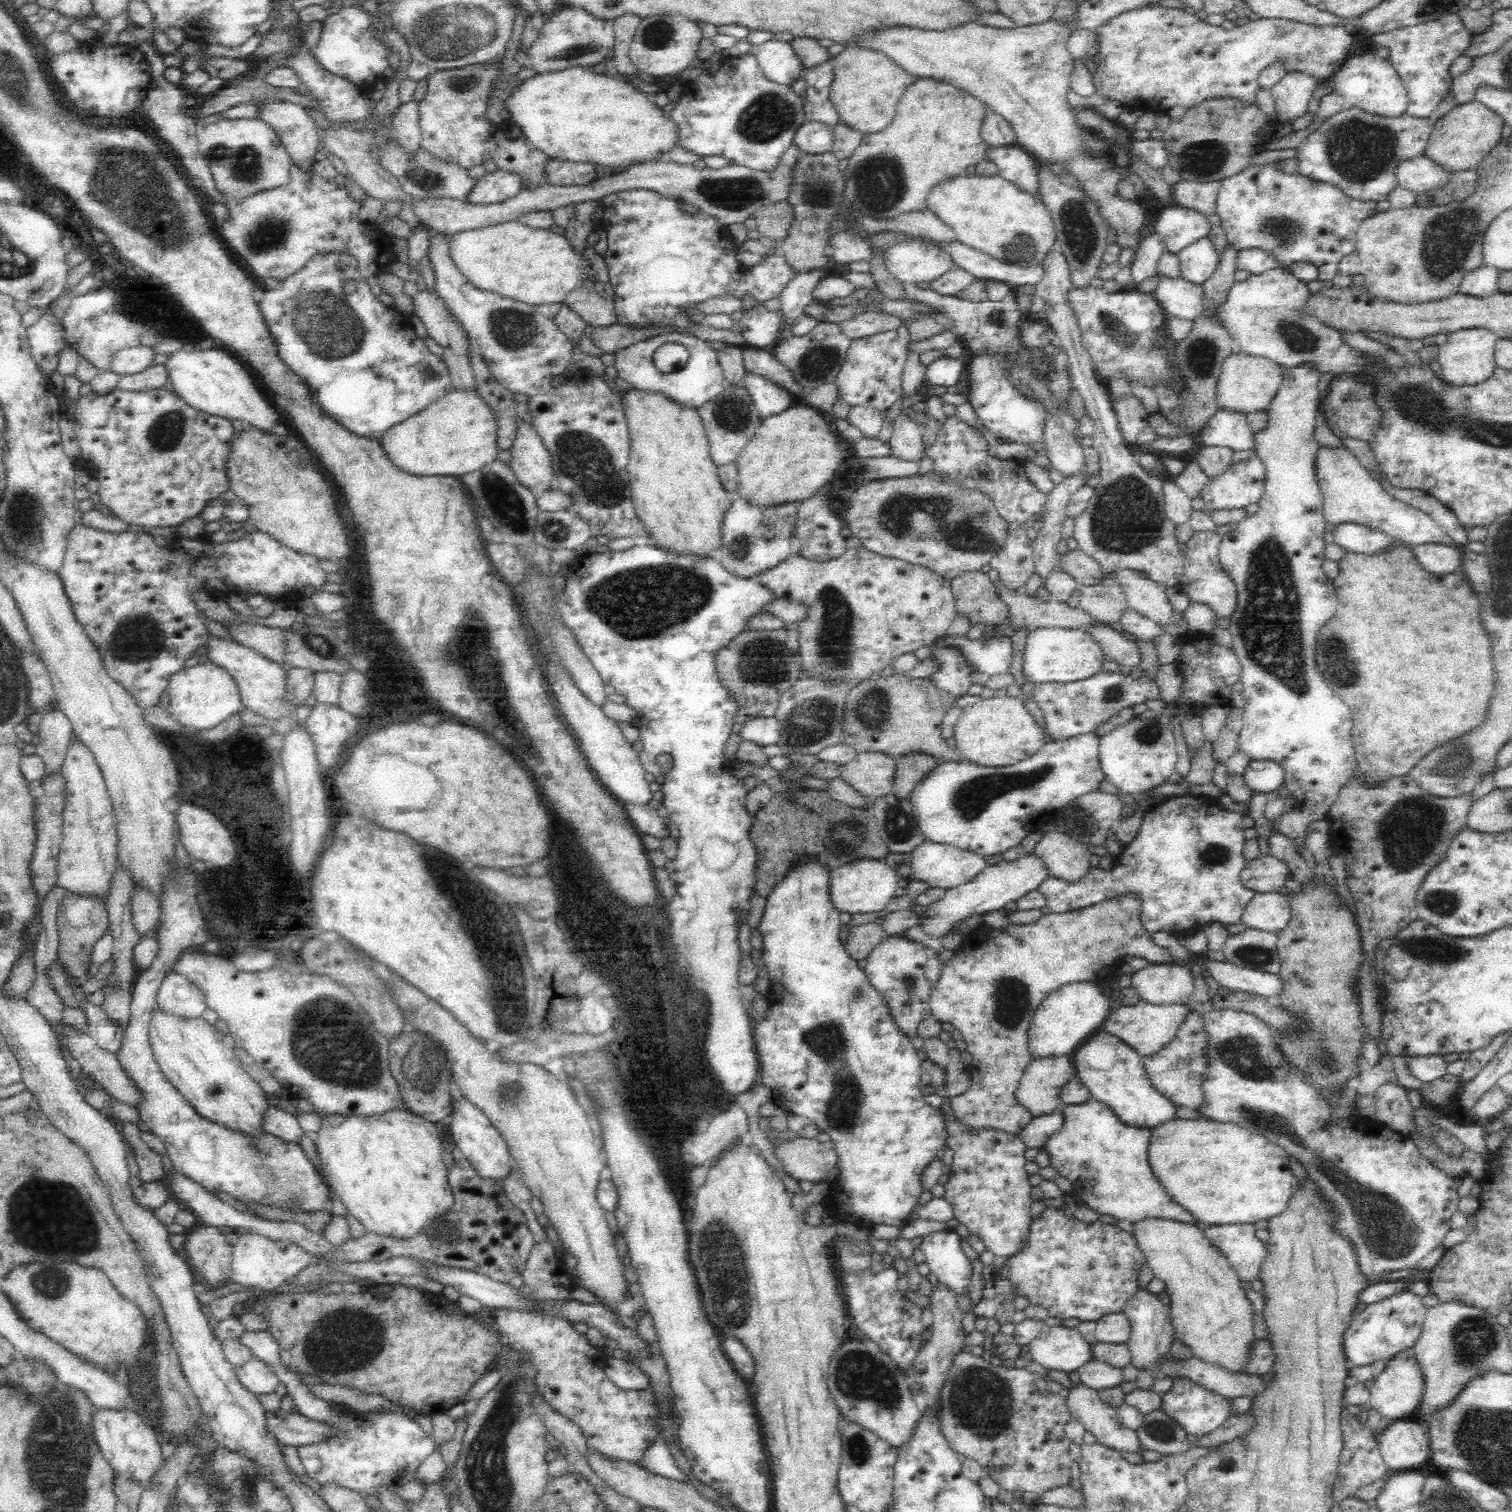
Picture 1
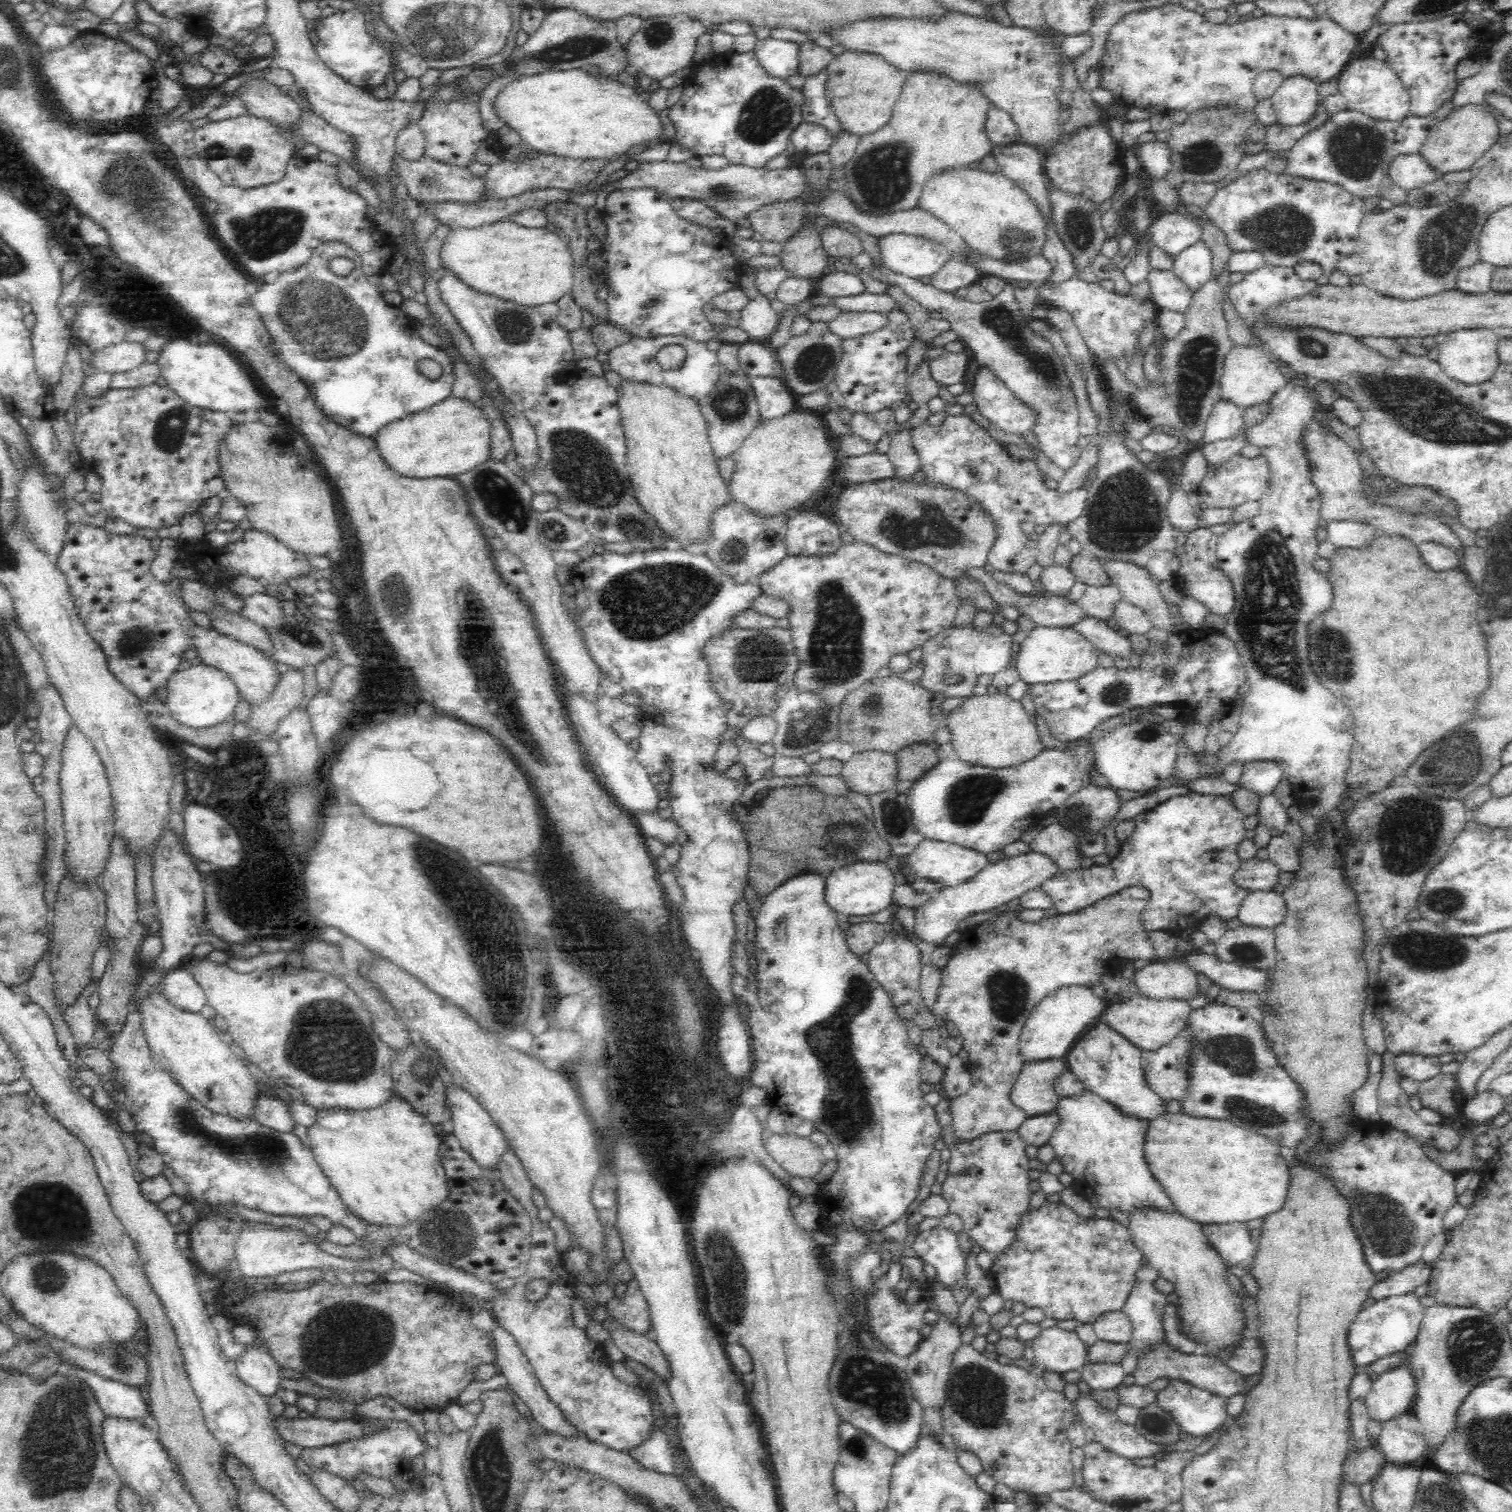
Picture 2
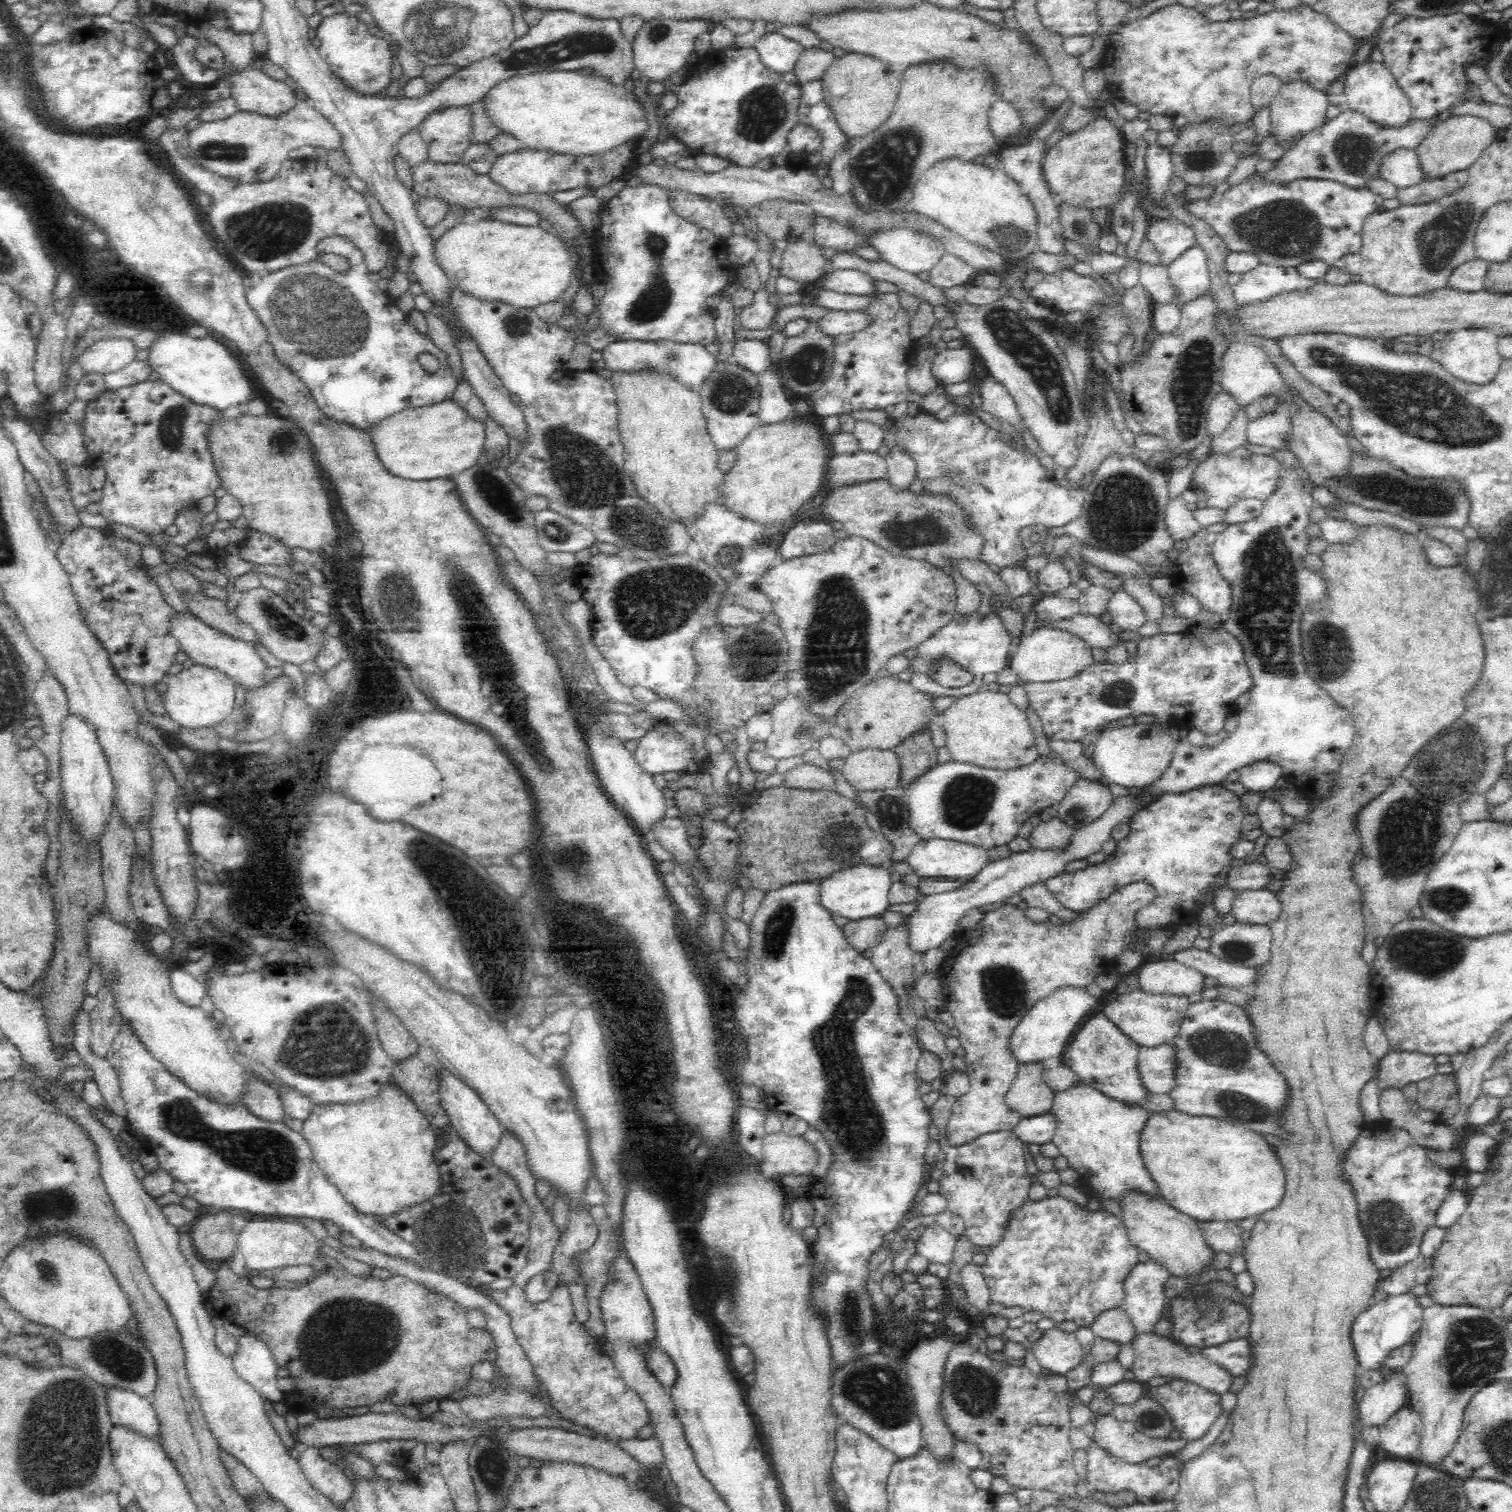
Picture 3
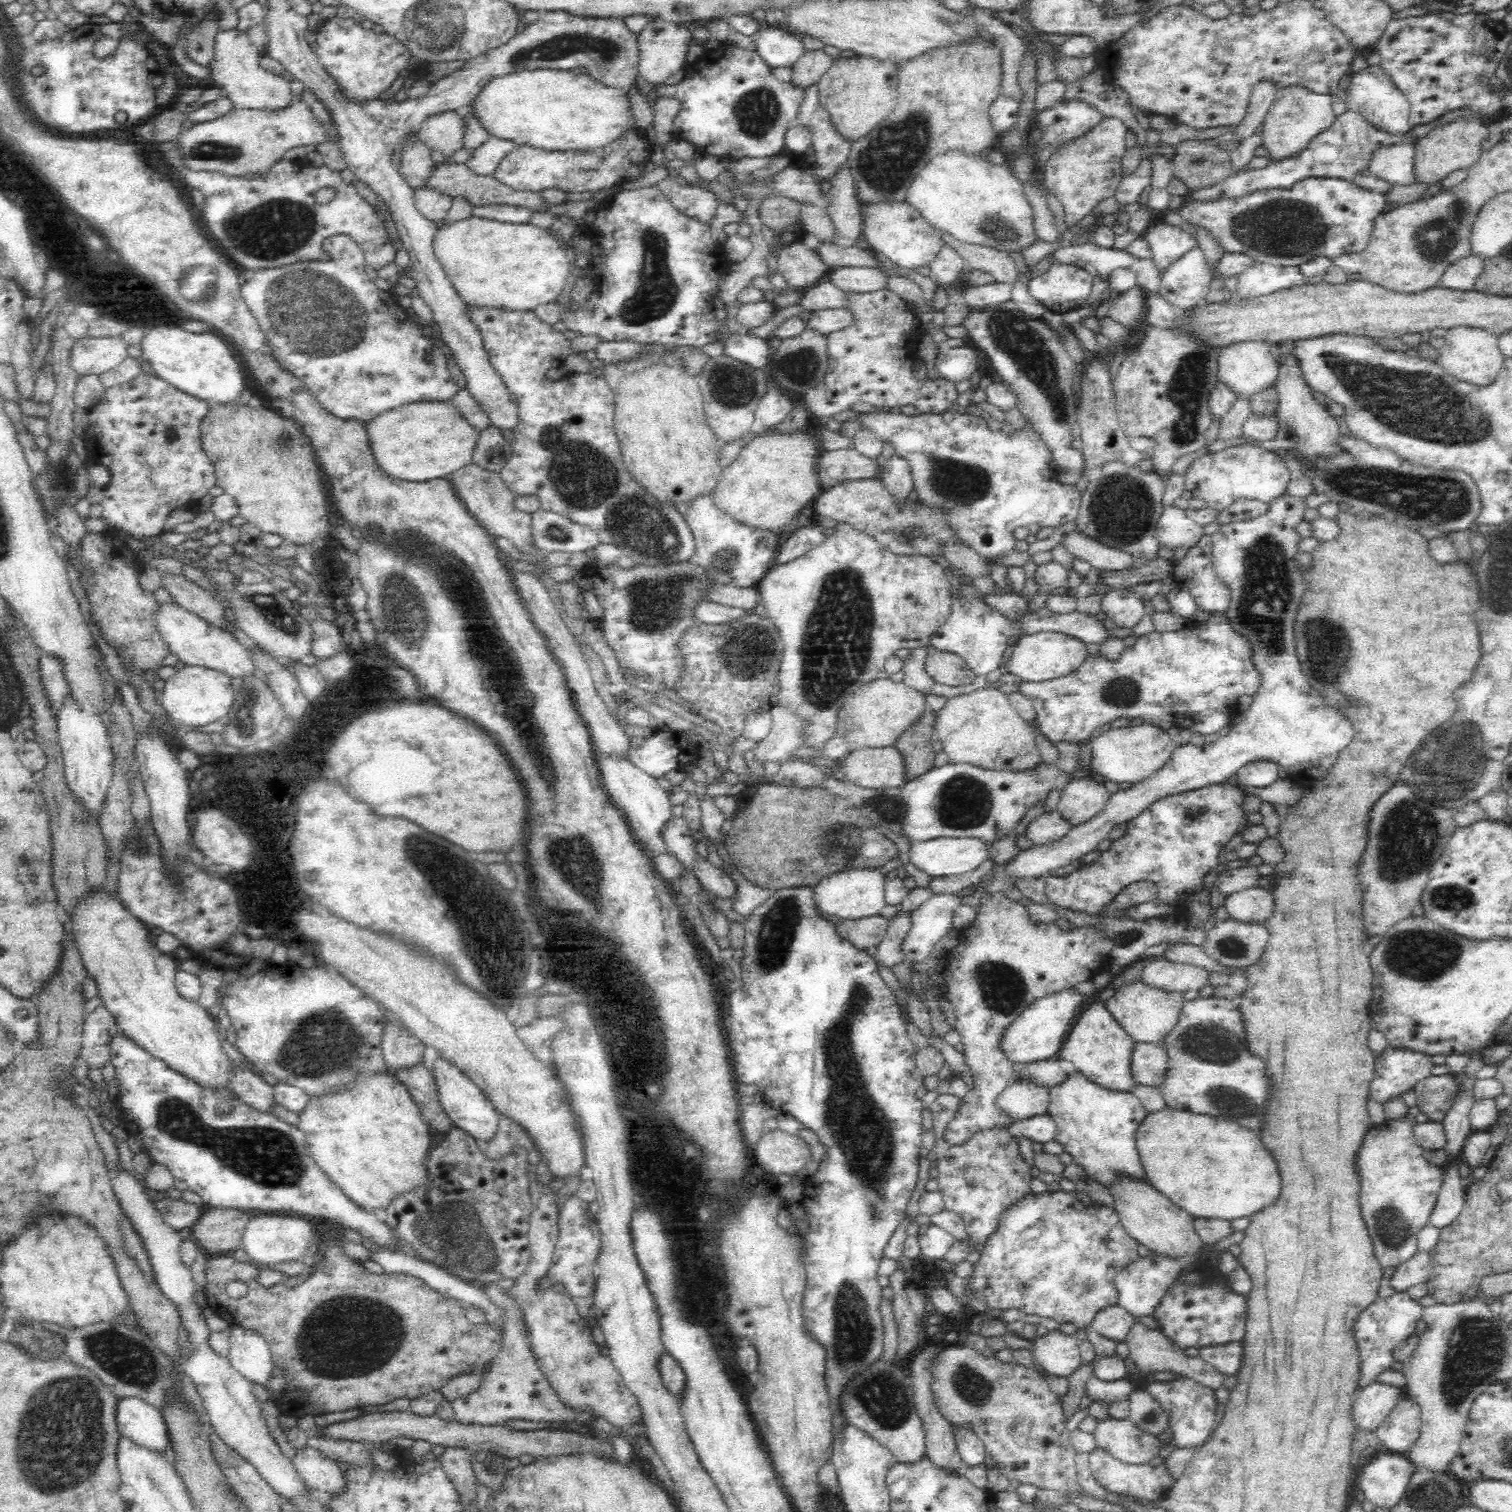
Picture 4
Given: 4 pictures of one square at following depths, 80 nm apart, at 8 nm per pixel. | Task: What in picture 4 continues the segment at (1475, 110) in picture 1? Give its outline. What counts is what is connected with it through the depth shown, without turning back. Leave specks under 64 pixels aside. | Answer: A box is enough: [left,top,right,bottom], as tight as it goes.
[1413,119,1487,186]

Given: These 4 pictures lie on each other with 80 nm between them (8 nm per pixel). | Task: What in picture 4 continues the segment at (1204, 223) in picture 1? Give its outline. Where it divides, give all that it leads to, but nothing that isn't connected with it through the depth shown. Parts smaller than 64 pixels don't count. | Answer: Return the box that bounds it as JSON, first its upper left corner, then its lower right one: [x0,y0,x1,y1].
[1142,222,1197,274]

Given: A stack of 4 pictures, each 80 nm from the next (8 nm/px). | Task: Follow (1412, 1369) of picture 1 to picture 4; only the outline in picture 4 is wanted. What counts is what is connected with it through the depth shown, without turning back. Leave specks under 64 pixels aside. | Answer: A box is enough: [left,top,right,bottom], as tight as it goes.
[1352,1382,1404,1432]

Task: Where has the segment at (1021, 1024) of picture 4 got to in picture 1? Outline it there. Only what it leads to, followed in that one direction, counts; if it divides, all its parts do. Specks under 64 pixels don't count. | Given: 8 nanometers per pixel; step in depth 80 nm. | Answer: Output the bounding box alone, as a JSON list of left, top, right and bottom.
[1028,982,1111,1059]

